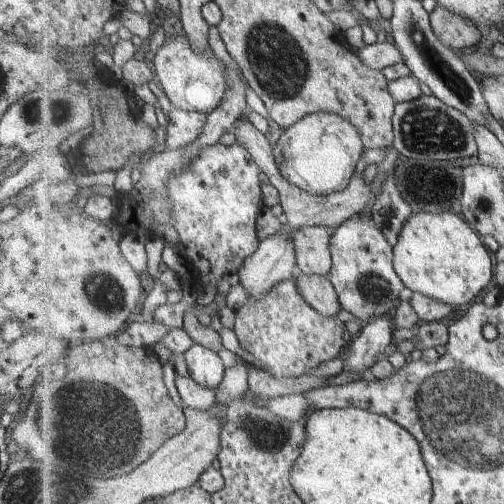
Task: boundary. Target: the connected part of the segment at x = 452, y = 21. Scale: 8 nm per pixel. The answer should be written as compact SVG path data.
M439 4L430 13L430 21L439 40L454 50L471 49L484 34L473 21Z

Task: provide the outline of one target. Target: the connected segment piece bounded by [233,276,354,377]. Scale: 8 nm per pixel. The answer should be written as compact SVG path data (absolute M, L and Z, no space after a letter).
M297 277L275 285L261 301L249 300L235 314L234 332L240 346L276 377L309 374L321 362L341 356L353 339L339 318L319 314L298 291Z

